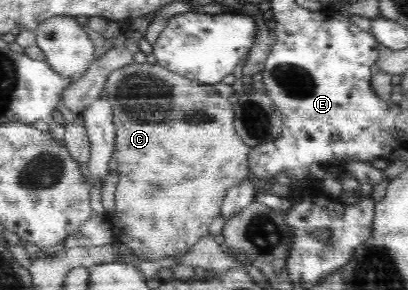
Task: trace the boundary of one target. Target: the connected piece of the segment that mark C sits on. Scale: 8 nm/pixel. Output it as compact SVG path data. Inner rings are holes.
M135 63L126 64L114 72L110 72L106 86L104 86L104 93L108 95L110 106L114 109L113 124L115 125L116 144L115 152L113 153L112 160L116 160L119 171L114 177L116 183L116 205L115 210L109 216L110 223L114 229L114 238L116 242L126 244L134 255L140 261L156 261L166 258L180 258L202 238L209 234L210 223L216 218L221 216L221 206L223 205L224 198L230 188L235 185L240 185L241 180L249 178L250 172L248 169L248 158L252 149L244 144L244 141L238 137L236 128L234 126L235 112L232 110L232 105L228 100L220 98L214 90L214 84L198 84L194 80L190 80L180 74L174 74L171 70L166 70L166 67L156 63Z

